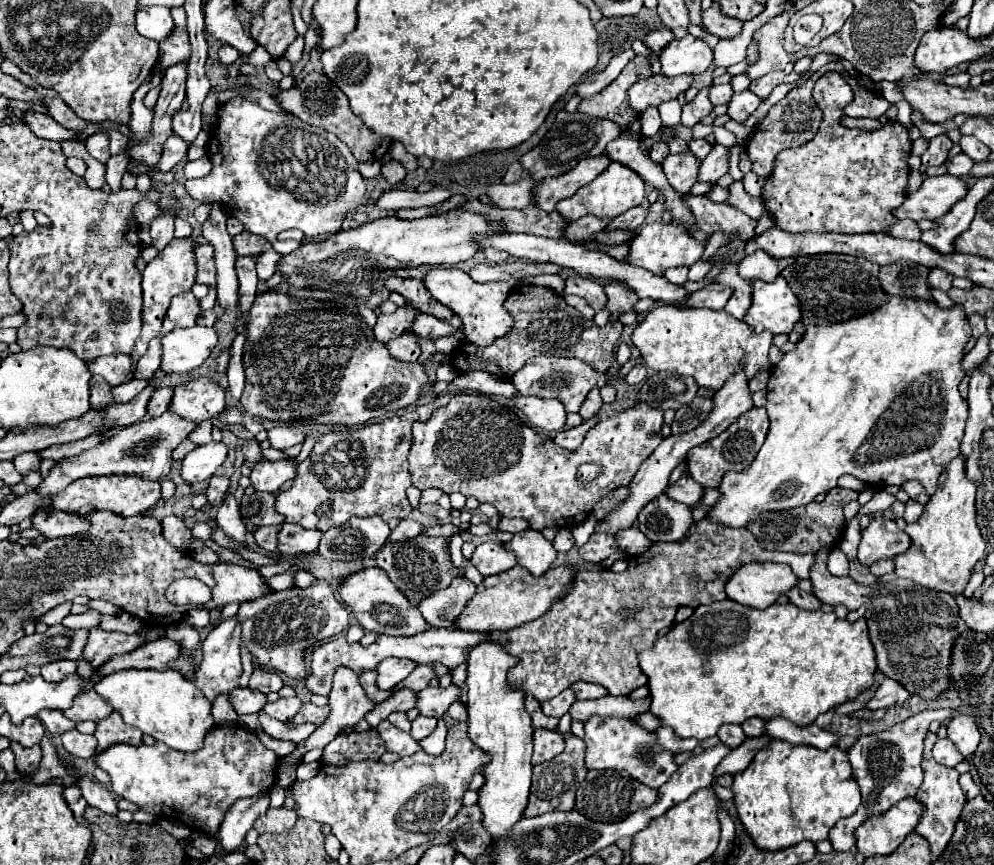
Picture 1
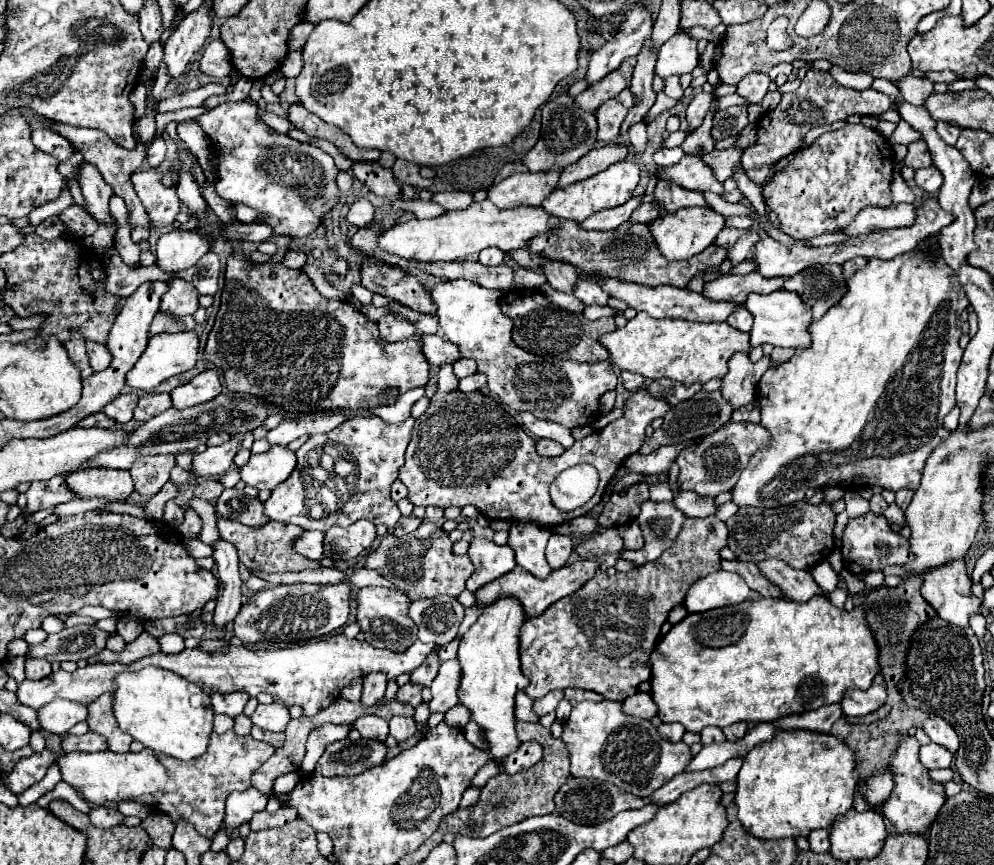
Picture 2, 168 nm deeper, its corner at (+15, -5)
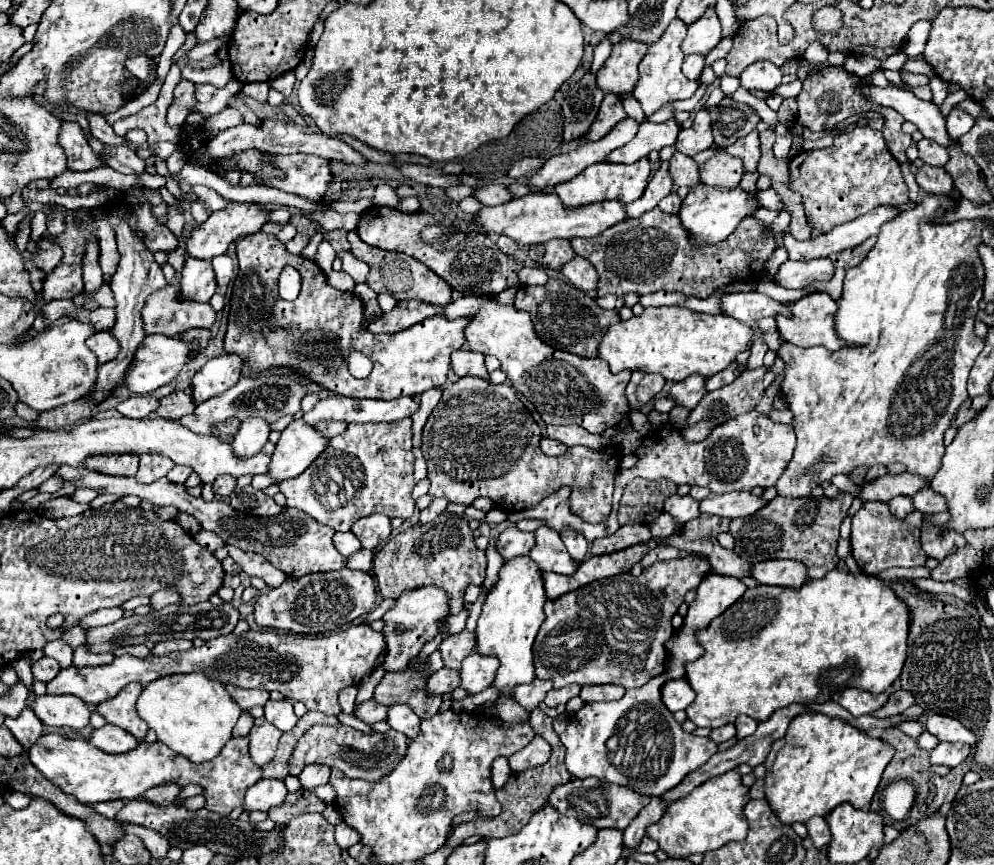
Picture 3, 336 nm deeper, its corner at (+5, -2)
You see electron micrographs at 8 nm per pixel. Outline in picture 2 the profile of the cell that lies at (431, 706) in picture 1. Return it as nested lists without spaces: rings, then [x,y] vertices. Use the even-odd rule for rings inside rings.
[[[448,660],[440,666],[436,680],[432,682],[432,700],[428,702],[432,712],[446,712],[454,708],[458,700],[458,686],[460,686],[460,662]]]

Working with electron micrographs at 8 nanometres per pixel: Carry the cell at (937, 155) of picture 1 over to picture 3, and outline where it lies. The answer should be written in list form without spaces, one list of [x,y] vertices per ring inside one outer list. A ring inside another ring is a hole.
[[[922,139],[918,143],[918,151],[920,151],[920,159],[928,165],[936,165],[936,167],[944,167],[950,159],[948,151],[944,147],[940,147],[938,143],[934,141],[928,141],[928,139]]]

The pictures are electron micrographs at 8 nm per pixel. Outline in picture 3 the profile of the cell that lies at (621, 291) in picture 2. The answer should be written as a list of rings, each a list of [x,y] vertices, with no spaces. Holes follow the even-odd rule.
[[[724,293],[720,297],[720,309],[724,315],[730,315],[742,323],[754,323],[762,317],[776,317],[778,313],[786,313],[786,307],[774,299],[770,299],[768,295],[762,295],[762,293]]]

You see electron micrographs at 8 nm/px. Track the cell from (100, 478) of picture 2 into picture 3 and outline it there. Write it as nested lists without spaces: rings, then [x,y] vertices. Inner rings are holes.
[[[126,455],[126,457],[92,457],[90,461],[84,461],[86,469],[114,475],[114,477],[134,477],[138,471],[138,457]]]

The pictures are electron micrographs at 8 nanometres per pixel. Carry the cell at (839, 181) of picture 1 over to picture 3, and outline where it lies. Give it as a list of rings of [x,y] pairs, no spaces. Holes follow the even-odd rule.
[[[856,127],[834,139],[832,147],[802,151],[790,157],[788,187],[802,195],[810,231],[828,233],[836,225],[854,221],[878,205],[902,205],[908,201],[908,187],[902,179],[900,165],[894,161],[880,131]]]

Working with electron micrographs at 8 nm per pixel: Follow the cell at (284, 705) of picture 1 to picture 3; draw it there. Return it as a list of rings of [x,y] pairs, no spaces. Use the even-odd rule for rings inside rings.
[[[266,701],[266,705],[264,705],[264,717],[266,717],[266,721],[268,723],[272,723],[272,725],[276,725],[280,731],[290,731],[290,729],[294,729],[294,725],[296,725],[296,721],[298,721],[298,717],[296,717],[296,713],[294,713],[294,709],[292,709],[292,703],[290,701]]]

